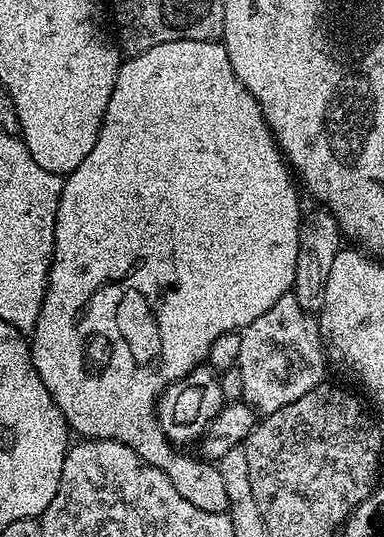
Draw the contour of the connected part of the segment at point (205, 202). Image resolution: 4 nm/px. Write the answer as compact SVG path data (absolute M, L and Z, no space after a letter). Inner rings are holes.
M173 40L157 44L149 48L149 52L128 57L120 65L113 96L109 96L109 108L93 144L93 152L89 152L89 156L77 164L73 173L63 178L63 191L57 204L55 221L55 253L51 256L51 273L47 275L47 295L43 297L37 324L29 335L33 368L37 368L41 384L49 388L49 396L53 396L57 408L74 433L76 430L79 436L87 440L111 438L114 442L133 448L141 460L157 468L162 477L168 478L175 491L188 499L193 508L201 508L205 512L221 514L227 509L225 483L221 481L219 467L200 457L190 458L187 454L175 451L178 449L159 427L157 403L160 394L171 383L185 377L188 370L194 370L197 364L204 361L217 336L242 331L246 323L257 320L257 316L273 305L275 299L285 296L294 287L301 221L300 191L297 186L295 191L294 185L292 171L279 151L279 145L275 143L275 135L263 119L259 101L244 88L241 80L237 80L222 41L201 40Z

